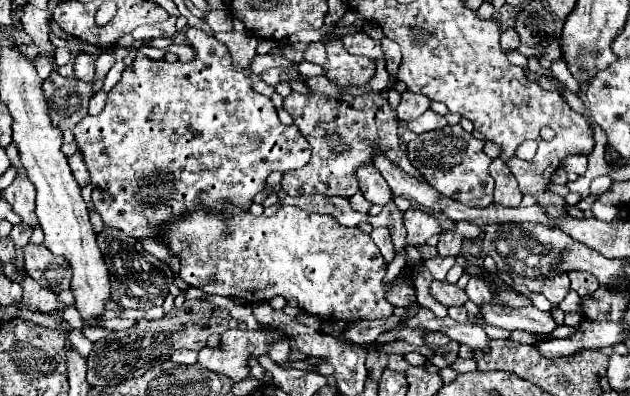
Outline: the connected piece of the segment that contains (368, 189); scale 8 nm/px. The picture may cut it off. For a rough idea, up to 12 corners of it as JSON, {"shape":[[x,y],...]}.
{"shape":[[360,165],[356,177],[370,203],[392,201],[390,187],[374,165]]}

